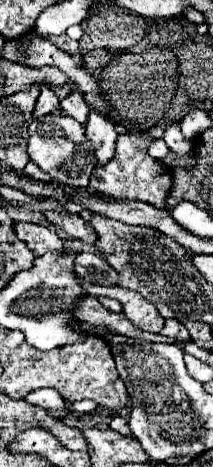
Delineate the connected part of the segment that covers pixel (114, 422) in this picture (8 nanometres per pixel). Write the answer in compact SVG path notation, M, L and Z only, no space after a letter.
M116 416L112 418L109 426L112 430L119 432L124 436L132 437L132 438L134 437L129 429L128 422L120 416Z

